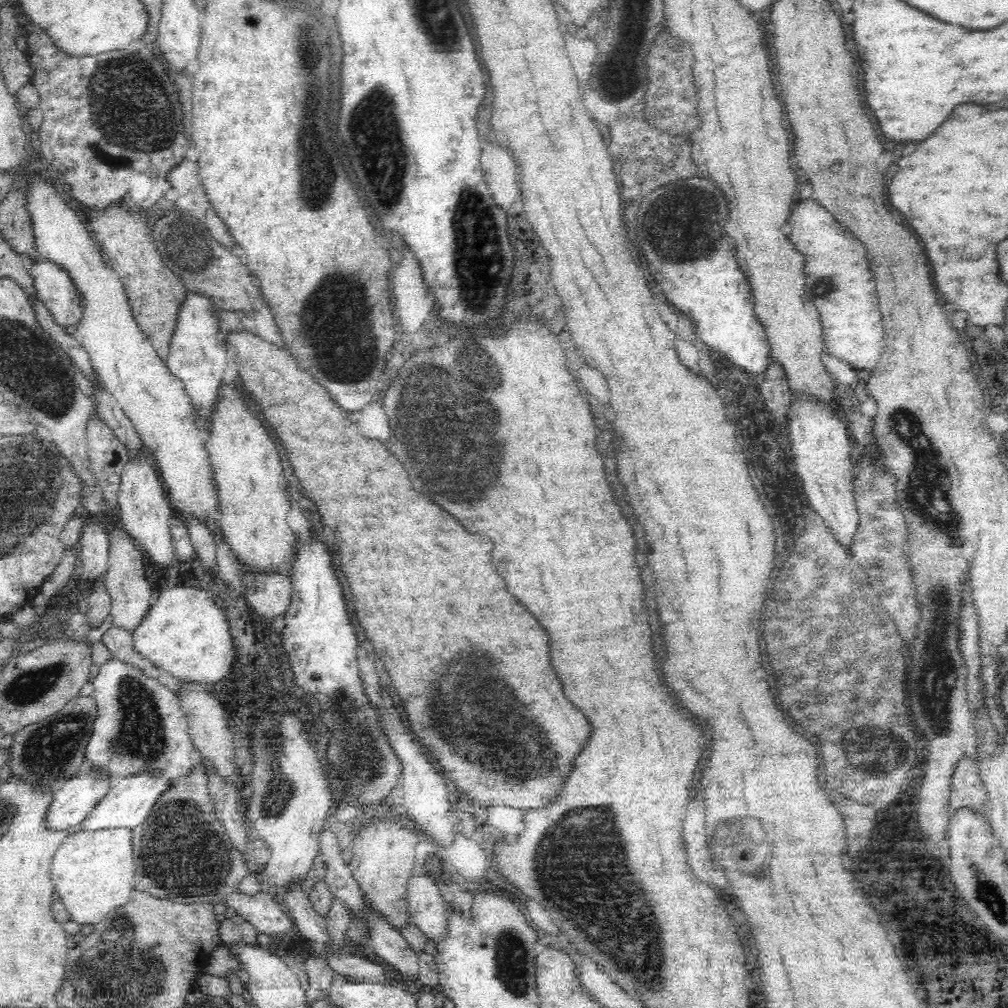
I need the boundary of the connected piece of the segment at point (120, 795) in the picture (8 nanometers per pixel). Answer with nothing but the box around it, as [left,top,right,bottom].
[83,771,173,830]

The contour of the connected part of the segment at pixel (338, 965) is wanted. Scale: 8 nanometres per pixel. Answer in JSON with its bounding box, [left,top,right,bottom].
[328,950,399,983]

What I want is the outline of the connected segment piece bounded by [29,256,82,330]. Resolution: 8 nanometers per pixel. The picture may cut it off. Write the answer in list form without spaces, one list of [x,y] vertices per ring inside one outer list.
[[[38,256],[31,260],[31,278],[39,300],[50,311],[56,323],[73,330],[81,319],[80,295],[66,271],[58,262]]]

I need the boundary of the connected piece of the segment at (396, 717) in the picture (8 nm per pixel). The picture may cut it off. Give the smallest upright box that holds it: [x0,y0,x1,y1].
[360,679,458,847]

